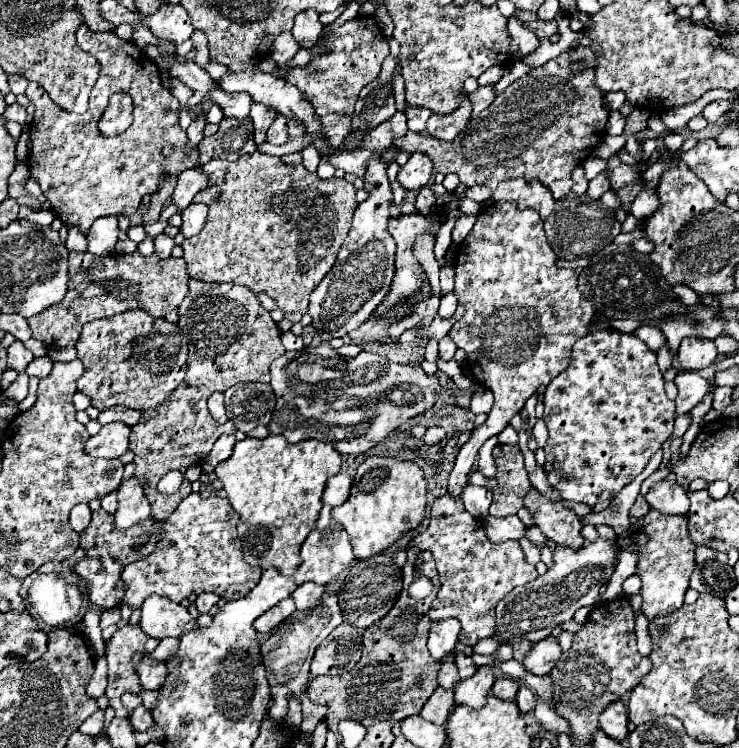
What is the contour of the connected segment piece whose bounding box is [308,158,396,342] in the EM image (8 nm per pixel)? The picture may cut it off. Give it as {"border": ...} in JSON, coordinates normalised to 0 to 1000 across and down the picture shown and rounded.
{"border":[[[503,211],[498,217],[493,251],[501,262],[484,273],[476,305],[457,337],[452,356],[419,393],[417,420],[422,422],[422,436],[438,457],[447,457],[449,452],[465,452],[468,447],[482,441],[493,428],[501,425],[506,412],[525,393],[525,382],[533,369],[536,324],[522,305],[528,291],[525,275],[530,270],[530,254],[522,235],[522,225],[525,222],[514,211]]]}

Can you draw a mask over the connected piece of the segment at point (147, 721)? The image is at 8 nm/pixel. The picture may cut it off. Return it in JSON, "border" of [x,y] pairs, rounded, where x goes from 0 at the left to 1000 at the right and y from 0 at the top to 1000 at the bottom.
{"border":[[[187,944],[176,957],[176,971],[181,979],[198,979],[206,968],[208,968],[206,955],[195,944]]]}

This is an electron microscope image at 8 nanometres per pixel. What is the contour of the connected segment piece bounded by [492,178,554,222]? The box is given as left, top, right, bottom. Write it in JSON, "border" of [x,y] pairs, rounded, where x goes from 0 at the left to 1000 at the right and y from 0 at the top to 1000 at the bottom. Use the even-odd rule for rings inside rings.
{"border":[[[696,238],[690,243],[674,246],[674,251],[666,257],[666,267],[696,270],[701,281],[720,278],[731,286],[733,297],[739,297],[739,291],[744,291],[750,281],[750,265],[744,254],[731,243],[712,243],[709,238]]]}

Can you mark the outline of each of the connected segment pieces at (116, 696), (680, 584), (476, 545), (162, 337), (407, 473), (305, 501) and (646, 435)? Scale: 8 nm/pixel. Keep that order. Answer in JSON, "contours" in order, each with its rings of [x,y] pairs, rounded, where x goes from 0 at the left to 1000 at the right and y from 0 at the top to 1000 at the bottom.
{"contours":[[[[173,834],[143,858],[143,885],[146,885],[146,920],[143,933],[146,944],[157,949],[157,957],[171,960],[173,952],[162,941],[162,930],[168,925],[189,928],[195,922],[189,904],[184,898],[184,890],[198,877],[198,861],[200,848],[192,845],[192,840],[184,834]]],[[[880,682],[869,693],[869,714],[877,719],[877,725],[863,735],[861,767],[869,773],[869,818],[877,829],[882,829],[888,824],[901,824],[926,807],[926,794],[931,789],[934,770],[942,757],[942,727],[928,714],[926,690],[901,690],[890,687],[888,682]]],[[[601,660],[595,666],[587,668],[585,674],[585,695],[582,695],[582,703],[576,706],[574,714],[563,717],[560,722],[552,725],[549,733],[555,730],[566,730],[566,735],[579,735],[585,738],[587,749],[590,749],[590,757],[593,757],[593,767],[595,767],[595,791],[585,807],[585,816],[582,816],[582,829],[598,829],[598,826],[620,826],[622,834],[625,834],[625,842],[620,848],[622,858],[625,861],[633,861],[633,864],[641,864],[644,856],[650,853],[660,853],[668,848],[668,813],[671,807],[698,783],[709,783],[714,778],[720,778],[728,765],[720,754],[712,751],[709,746],[709,738],[704,733],[701,725],[663,725],[658,719],[658,711],[655,711],[655,701],[641,693],[636,684],[631,684],[628,674],[622,666],[614,666],[612,660]]],[[[173,414],[168,420],[116,433],[103,457],[103,468],[116,492],[106,508],[106,524],[122,529],[124,543],[133,548],[143,548],[157,540],[206,548],[225,537],[252,503],[252,449],[238,433],[230,433],[222,425],[206,425],[195,414]]],[[[498,610],[482,628],[474,666],[449,682],[449,693],[468,706],[479,743],[501,746],[530,730],[549,709],[568,703],[576,690],[576,660],[579,647],[563,618],[533,610]]],[[[365,580],[363,586],[333,586],[317,594],[317,604],[309,615],[298,618],[290,628],[295,642],[300,644],[300,652],[306,658],[306,666],[311,668],[314,679],[325,687],[322,698],[322,719],[327,725],[330,749],[341,757],[355,757],[357,762],[371,757],[382,767],[392,770],[406,754],[406,730],[414,722],[414,717],[425,709],[430,684],[436,679],[433,666],[438,658],[438,650],[444,639],[457,634],[460,628],[460,607],[441,591],[433,588],[409,588],[401,594],[392,594],[384,583]]],[[[823,439],[823,441],[809,441],[809,444],[798,444],[793,447],[790,452],[785,452],[779,460],[777,460],[777,468],[774,468],[774,479],[771,479],[771,487],[769,492],[755,500],[739,519],[736,524],[736,564],[742,570],[742,578],[744,578],[744,586],[742,586],[742,594],[739,594],[739,620],[736,620],[736,631],[742,634],[742,642],[744,647],[758,658],[758,663],[763,668],[777,668],[777,671],[790,671],[796,676],[804,676],[806,671],[817,671],[817,668],[828,668],[839,660],[839,655],[853,647],[877,620],[877,615],[896,599],[896,594],[909,583],[909,575],[912,575],[912,537],[904,535],[904,529],[899,527],[899,505],[896,505],[896,497],[890,495],[890,487],[888,487],[888,473],[877,468],[877,463],[861,452],[858,447],[844,447],[844,444],[836,444],[831,439]]]]}

